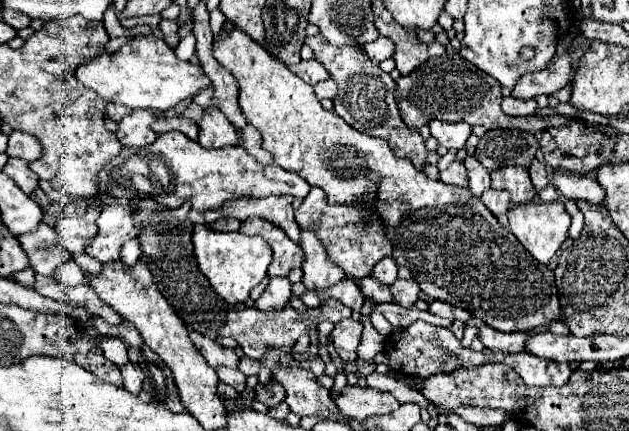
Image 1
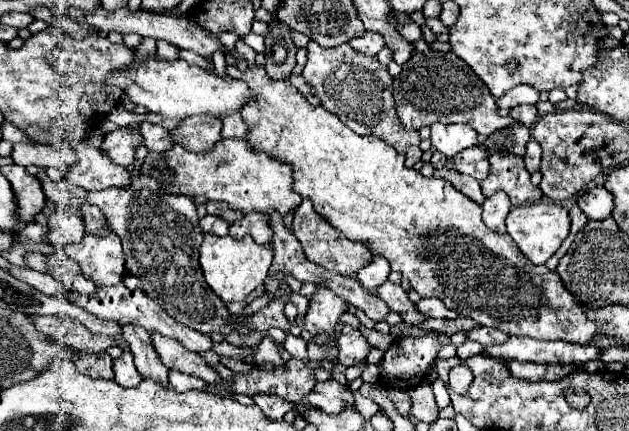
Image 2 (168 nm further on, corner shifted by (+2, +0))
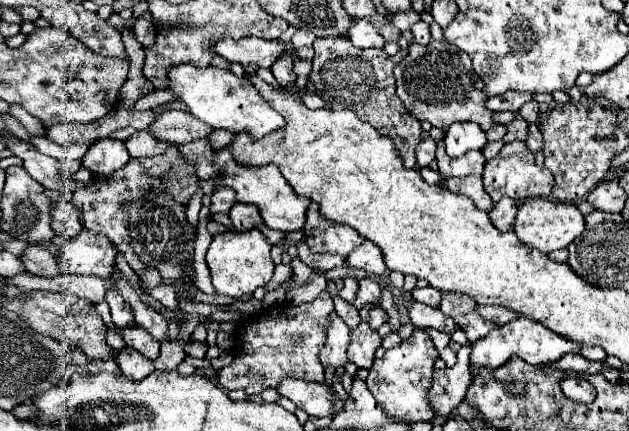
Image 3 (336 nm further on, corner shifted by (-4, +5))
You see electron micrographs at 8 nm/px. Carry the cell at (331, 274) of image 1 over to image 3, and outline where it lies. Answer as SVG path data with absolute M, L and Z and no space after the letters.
M337 312L331 314L331 320L327 324L327 340L321 350L321 364L341 368L347 364L347 346L349 346L349 328L339 318Z

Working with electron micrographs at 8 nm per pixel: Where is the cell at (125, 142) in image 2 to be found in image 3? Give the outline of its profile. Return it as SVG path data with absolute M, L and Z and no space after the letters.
M103 138L97 140L87 154L83 156L83 166L89 168L93 174L111 174L119 168L123 168L131 156L127 154L125 140L113 140L113 138Z

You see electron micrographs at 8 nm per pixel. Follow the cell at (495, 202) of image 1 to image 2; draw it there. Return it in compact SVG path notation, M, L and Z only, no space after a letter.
M497 191L483 203L483 223L495 233L505 233L505 217L509 211L511 211L509 199L505 197L505 193Z

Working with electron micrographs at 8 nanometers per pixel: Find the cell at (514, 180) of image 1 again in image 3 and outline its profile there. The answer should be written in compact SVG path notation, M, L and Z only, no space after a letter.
M515 140L515 142L505 144L501 152L485 164L483 184L485 184L487 194L493 198L493 202L497 202L501 196L509 196L513 200L523 200L523 198L533 198L533 196L547 198L553 188L553 176L549 170L539 170L535 166L535 156L529 152L525 142Z

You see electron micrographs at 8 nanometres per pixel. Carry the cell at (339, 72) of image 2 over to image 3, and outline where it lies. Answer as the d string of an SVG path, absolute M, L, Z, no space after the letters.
M345 36L317 38L313 42L313 50L313 72L307 88L317 92L333 110L351 110L361 120L377 128L379 134L389 136L403 156L405 166L415 168L415 150L421 142L421 122L403 108L403 102L395 94L393 76L393 68L401 62L401 58L405 58L407 52L399 50L395 56L389 56L385 50L355 48Z

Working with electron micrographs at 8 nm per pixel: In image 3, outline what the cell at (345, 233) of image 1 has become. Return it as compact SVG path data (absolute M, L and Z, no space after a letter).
M311 202L307 208L307 222L305 222L305 242L307 246L317 252L317 254L339 254L339 256L349 256L359 244L363 244L363 236L359 232L351 230L345 224L335 224L327 218L323 218L317 212L317 204Z

